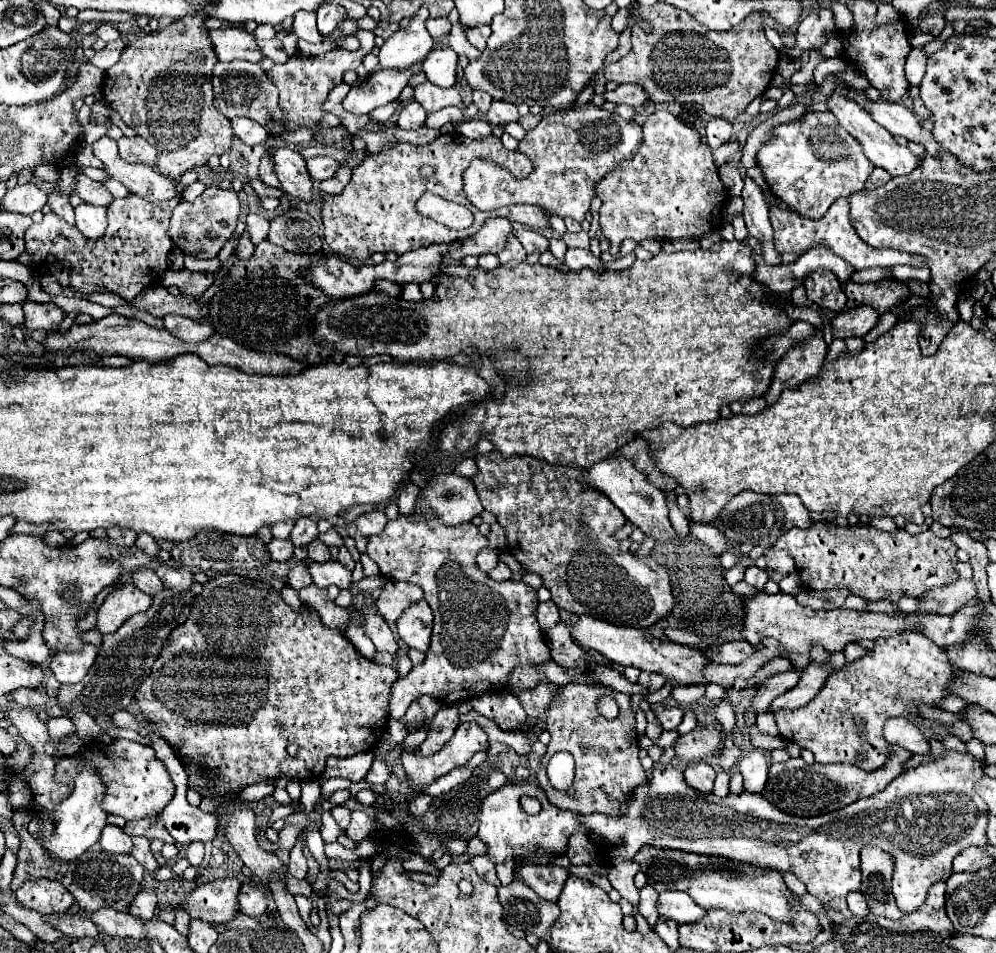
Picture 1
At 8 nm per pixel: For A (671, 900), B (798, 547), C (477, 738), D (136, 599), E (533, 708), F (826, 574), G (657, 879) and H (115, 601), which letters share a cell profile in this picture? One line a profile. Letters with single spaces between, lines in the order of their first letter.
A
B F
C
D H
E
G

